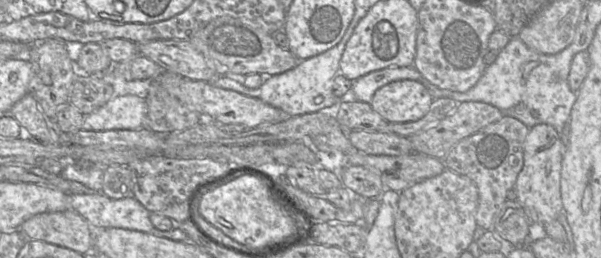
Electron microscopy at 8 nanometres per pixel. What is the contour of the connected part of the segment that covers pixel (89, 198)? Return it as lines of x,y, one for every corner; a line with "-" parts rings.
88,192
85,194
69,195
68,198
70,209
82,216
94,230
121,228
141,231
177,242
190,241
188,235
179,226
175,226
170,231
156,229
150,220
150,212
134,197
111,199
101,192

